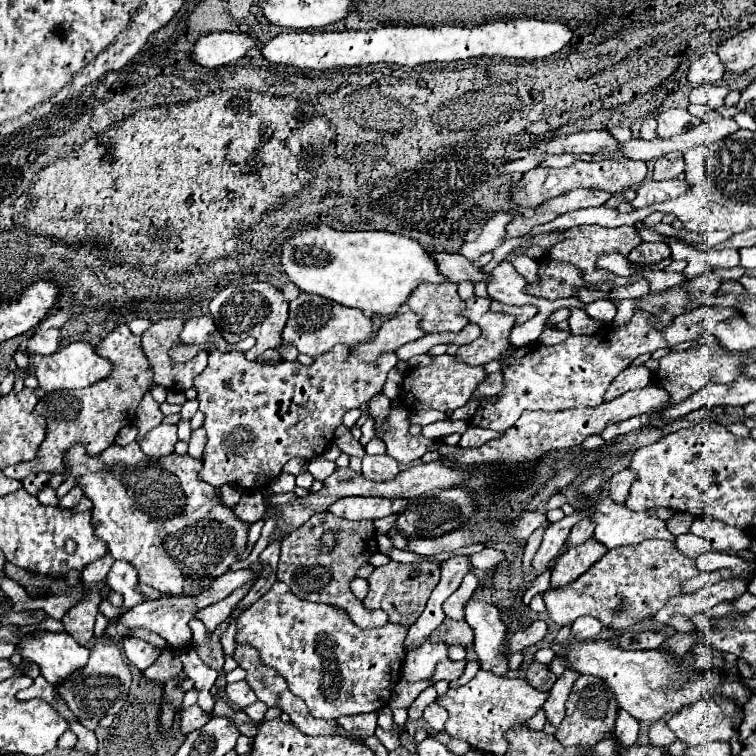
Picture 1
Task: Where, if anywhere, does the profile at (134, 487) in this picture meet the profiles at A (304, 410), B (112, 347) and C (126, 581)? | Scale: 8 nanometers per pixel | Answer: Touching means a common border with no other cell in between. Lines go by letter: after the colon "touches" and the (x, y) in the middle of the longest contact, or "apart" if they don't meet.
A: touches (202, 479)
B: touches (86, 452)
C: touches (131, 565)

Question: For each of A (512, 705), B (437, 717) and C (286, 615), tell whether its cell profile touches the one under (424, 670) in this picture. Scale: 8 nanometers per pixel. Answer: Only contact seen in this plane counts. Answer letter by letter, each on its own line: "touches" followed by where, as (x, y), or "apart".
A: apart
B: apart
C: touches (402, 664)

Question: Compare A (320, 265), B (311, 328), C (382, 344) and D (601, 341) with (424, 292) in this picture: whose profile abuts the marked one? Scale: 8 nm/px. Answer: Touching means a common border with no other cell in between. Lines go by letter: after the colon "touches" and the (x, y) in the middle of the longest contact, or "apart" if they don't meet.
A: touches (420, 285)
B: apart
C: touches (420, 319)
D: touches (462, 315)

